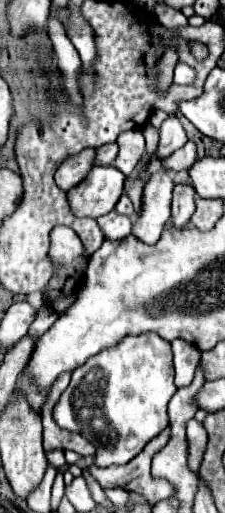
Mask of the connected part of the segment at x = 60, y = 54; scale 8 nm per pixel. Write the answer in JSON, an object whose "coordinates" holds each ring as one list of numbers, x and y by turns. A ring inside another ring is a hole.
{"coordinates":[[56,19,48,21,48,35,50,35,52,45,54,45,58,67,66,75,66,89,68,89,70,101,74,105,82,105,82,95,78,91,78,69,80,69,82,61,78,57,78,51,74,49,72,41,66,37,64,27]]}

